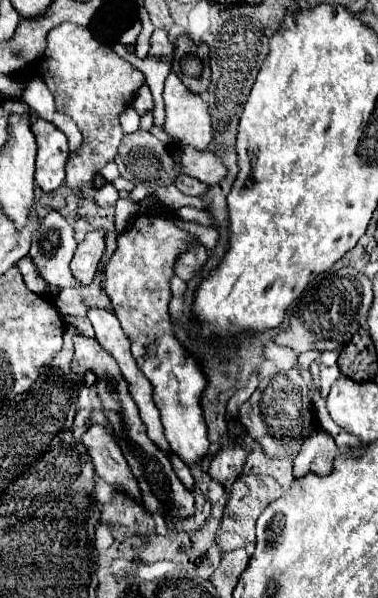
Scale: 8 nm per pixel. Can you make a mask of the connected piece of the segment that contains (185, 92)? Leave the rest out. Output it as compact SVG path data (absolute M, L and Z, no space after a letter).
M170 73L164 85L164 103L164 131L182 139L186 145L206 149L214 137L214 129L204 97L192 93L182 81L178 81L178 75Z

